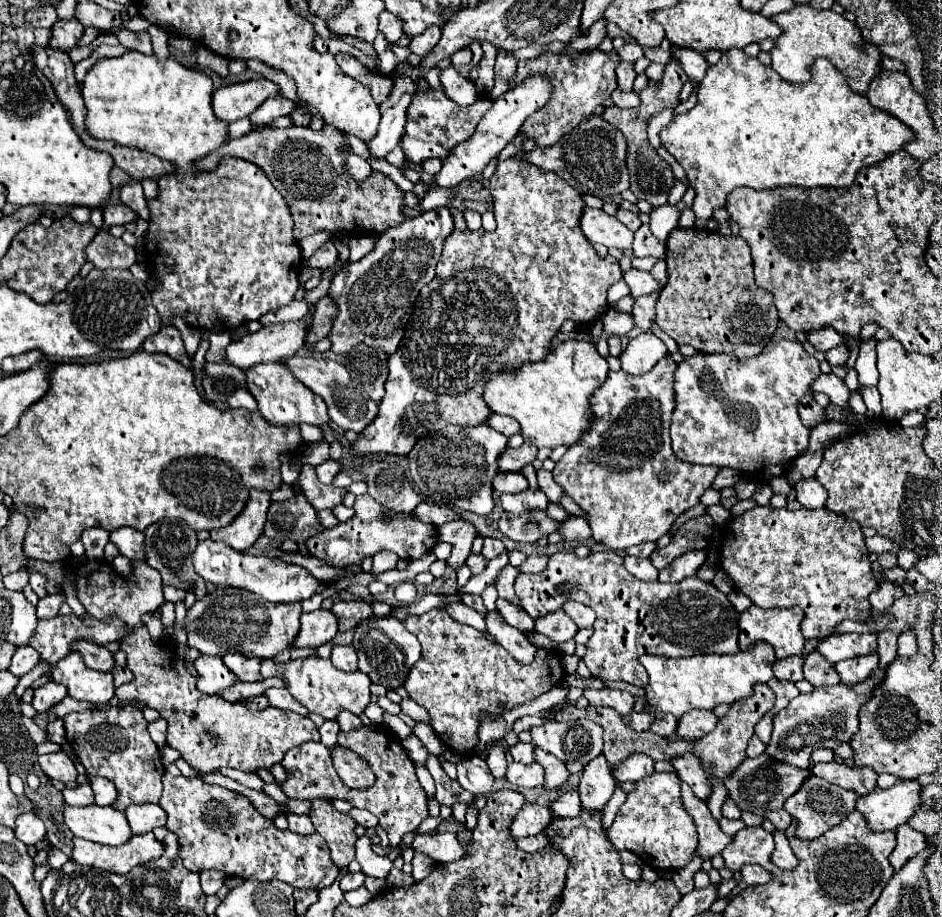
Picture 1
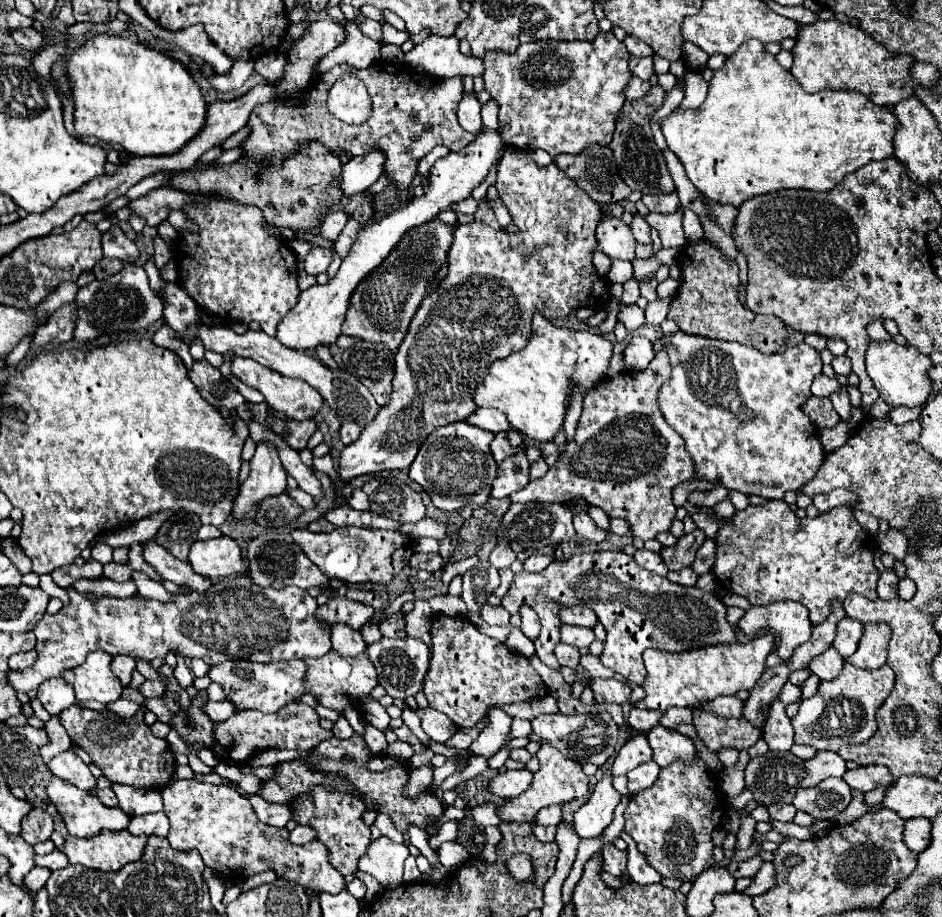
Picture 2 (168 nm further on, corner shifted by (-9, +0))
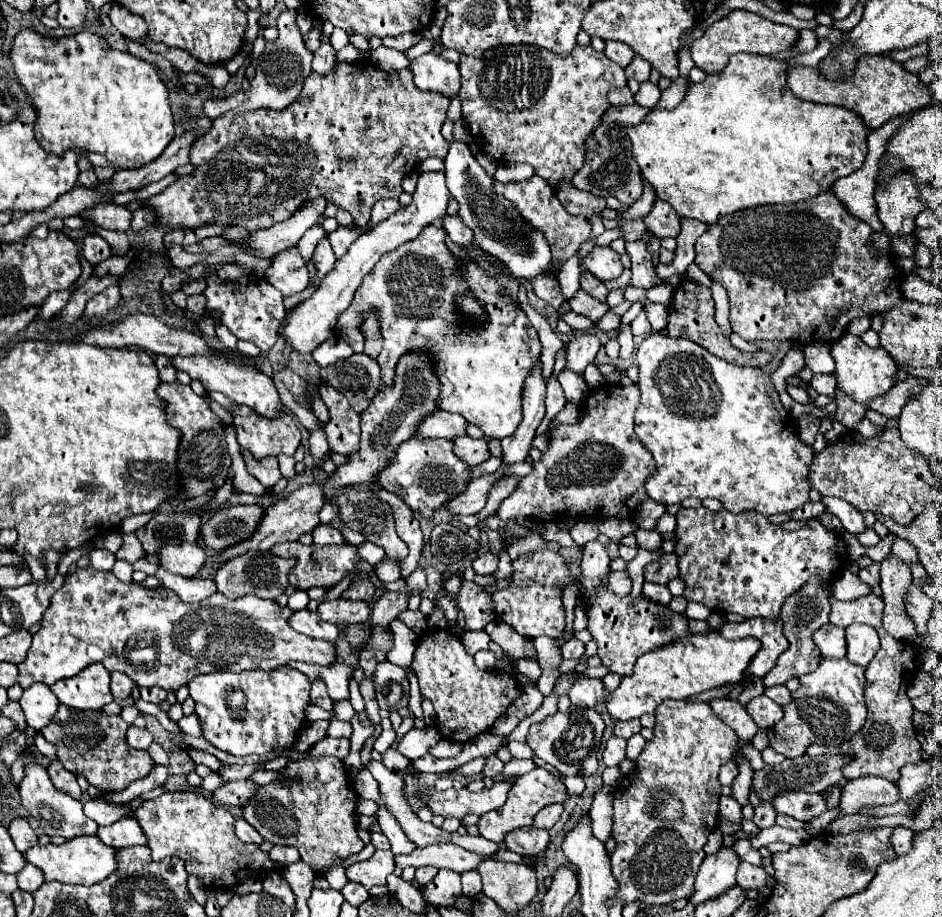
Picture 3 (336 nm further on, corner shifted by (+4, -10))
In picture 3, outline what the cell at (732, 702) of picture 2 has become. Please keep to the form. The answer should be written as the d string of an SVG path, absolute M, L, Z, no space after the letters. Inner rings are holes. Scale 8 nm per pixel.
M713 699L709 705L711 705L713 713L723 723L727 723L729 727L733 727L737 731L741 741L751 741L753 739L759 725L749 717L749 713L745 711L745 707L741 703L729 701L729 699Z

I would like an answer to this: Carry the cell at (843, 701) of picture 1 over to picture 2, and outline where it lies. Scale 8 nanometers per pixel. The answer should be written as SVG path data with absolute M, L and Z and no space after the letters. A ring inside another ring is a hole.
M844 659L844 667L838 677L826 681L824 691L818 691L808 701L802 701L800 711L792 719L794 741L806 745L830 745L830 751L838 751L842 745L858 745L870 739L876 729L876 711L894 687L894 671L884 665L880 669L860 669Z

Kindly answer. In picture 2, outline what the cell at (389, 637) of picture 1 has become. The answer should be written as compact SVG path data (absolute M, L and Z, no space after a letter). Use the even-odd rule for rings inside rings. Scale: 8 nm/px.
M412 637L406 639L382 639L374 645L366 647L368 657L372 659L376 671L378 671L378 683L384 687L384 691L394 697L394 699L406 699L408 695L416 695L422 685L424 685L424 677L428 671L428 647Z

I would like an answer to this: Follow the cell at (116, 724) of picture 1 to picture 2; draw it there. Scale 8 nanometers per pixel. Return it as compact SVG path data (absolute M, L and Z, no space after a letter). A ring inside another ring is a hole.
M72 705L60 715L60 723L70 735L72 743L84 749L92 763L102 769L104 777L112 783L130 785L136 789L162 789L170 777L174 775L174 755L168 747L168 741L158 739L150 733L148 725L144 723L144 711L140 709L134 717L124 719L112 711L94 711L82 705ZM170 755L170 765L168 765Z

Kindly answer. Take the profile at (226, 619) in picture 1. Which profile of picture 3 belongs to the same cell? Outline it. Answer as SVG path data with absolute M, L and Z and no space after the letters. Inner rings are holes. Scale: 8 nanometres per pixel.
M91 565L77 569L65 577L65 583L53 593L49 609L41 619L41 629L33 635L33 645L27 659L17 665L17 683L27 689L33 683L53 685L61 677L73 677L91 663L103 663L107 671L121 671L131 677L139 687L159 685L165 691L177 691L199 673L215 671L247 671L261 669L273 671L289 661L305 661L329 665L335 661L335 647L327 641L305 637L295 629L289 629L291 607L281 607L273 599L261 599L245 595L241 599L229 599L221 591L199 603L183 603L173 591L165 587L147 589L137 583L121 583L111 571L97 571Z

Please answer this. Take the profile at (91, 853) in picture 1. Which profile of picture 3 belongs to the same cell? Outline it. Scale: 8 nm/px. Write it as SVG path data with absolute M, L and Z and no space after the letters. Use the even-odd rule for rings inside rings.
M83 835L65 841L63 845L51 845L51 843L45 847L35 845L25 853L25 859L37 865L45 873L45 881L61 881L71 885L95 885L97 881L103 881L117 869L117 849L105 845L97 835L93 837Z

